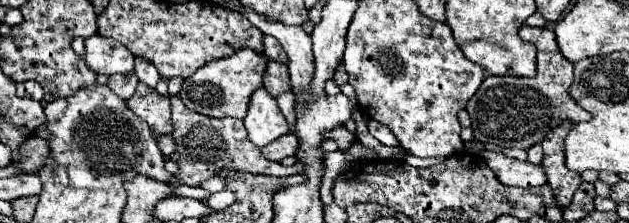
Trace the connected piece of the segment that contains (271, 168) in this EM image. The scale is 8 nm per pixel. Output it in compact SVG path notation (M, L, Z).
M161 77L156 91L165 97L171 97L171 111L173 111L173 139L177 143L177 149L173 155L169 155L171 161L177 163L179 171L175 173L173 181L167 181L169 187L179 187L179 185L201 185L203 181L211 179L213 175L221 171L241 171L241 173L253 173L253 175L271 175L271 177L287 177L295 173L303 173L303 165L295 163L293 167L283 167L281 163L271 163L263 159L261 149L255 147L247 131L243 127L243 121L239 119L215 119L207 115L199 115L191 109L187 109L177 95L169 95L167 79Z

